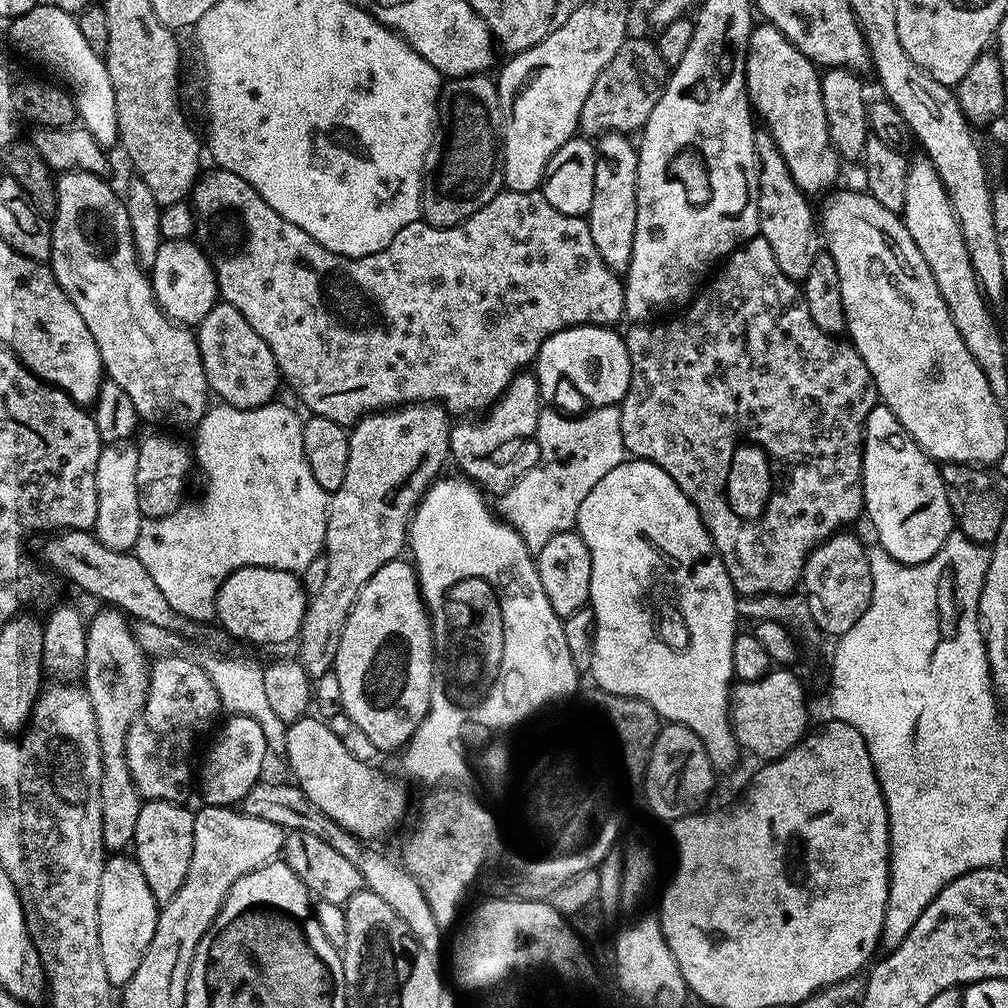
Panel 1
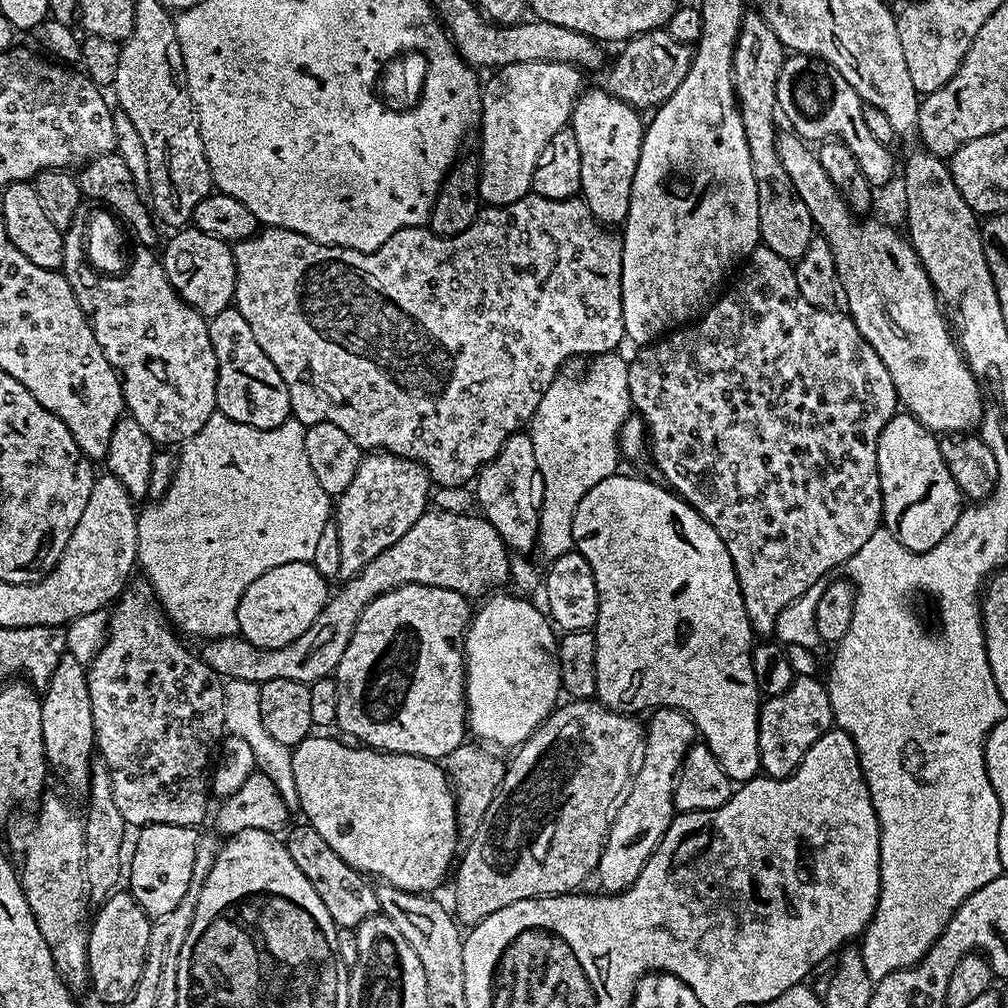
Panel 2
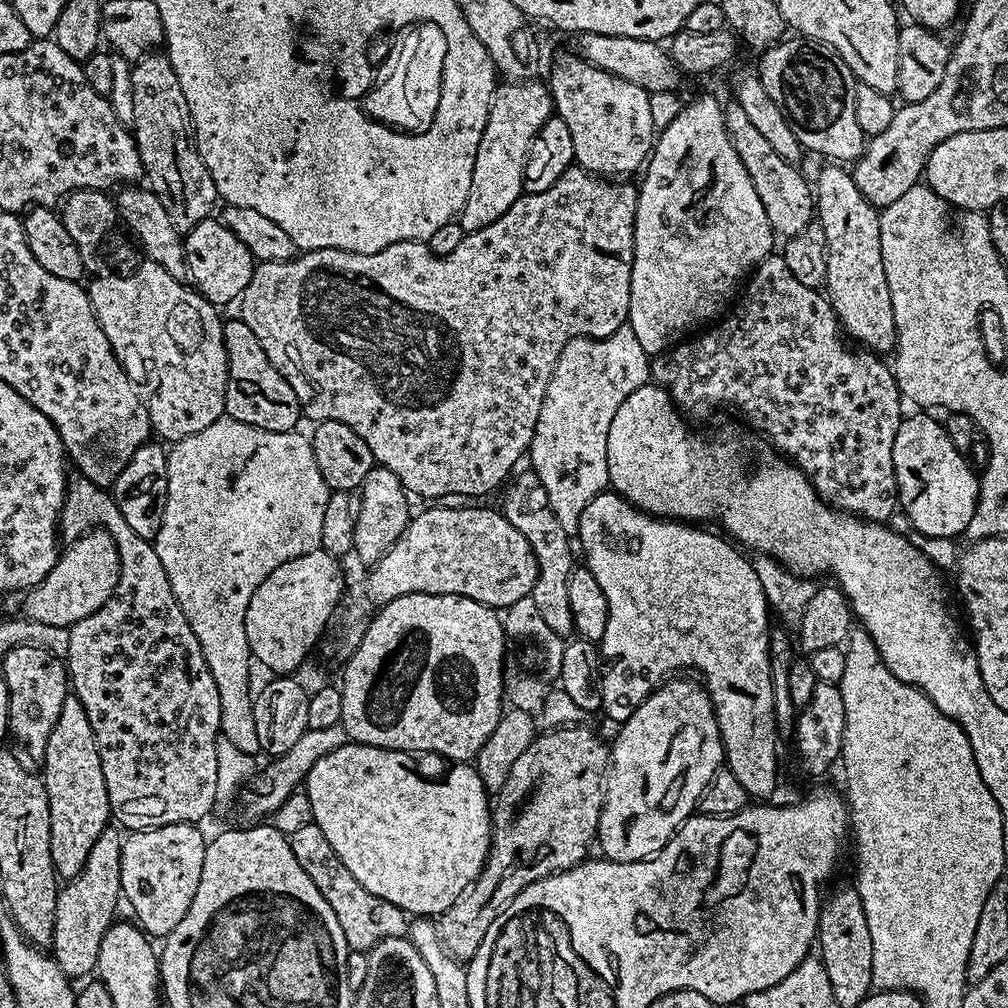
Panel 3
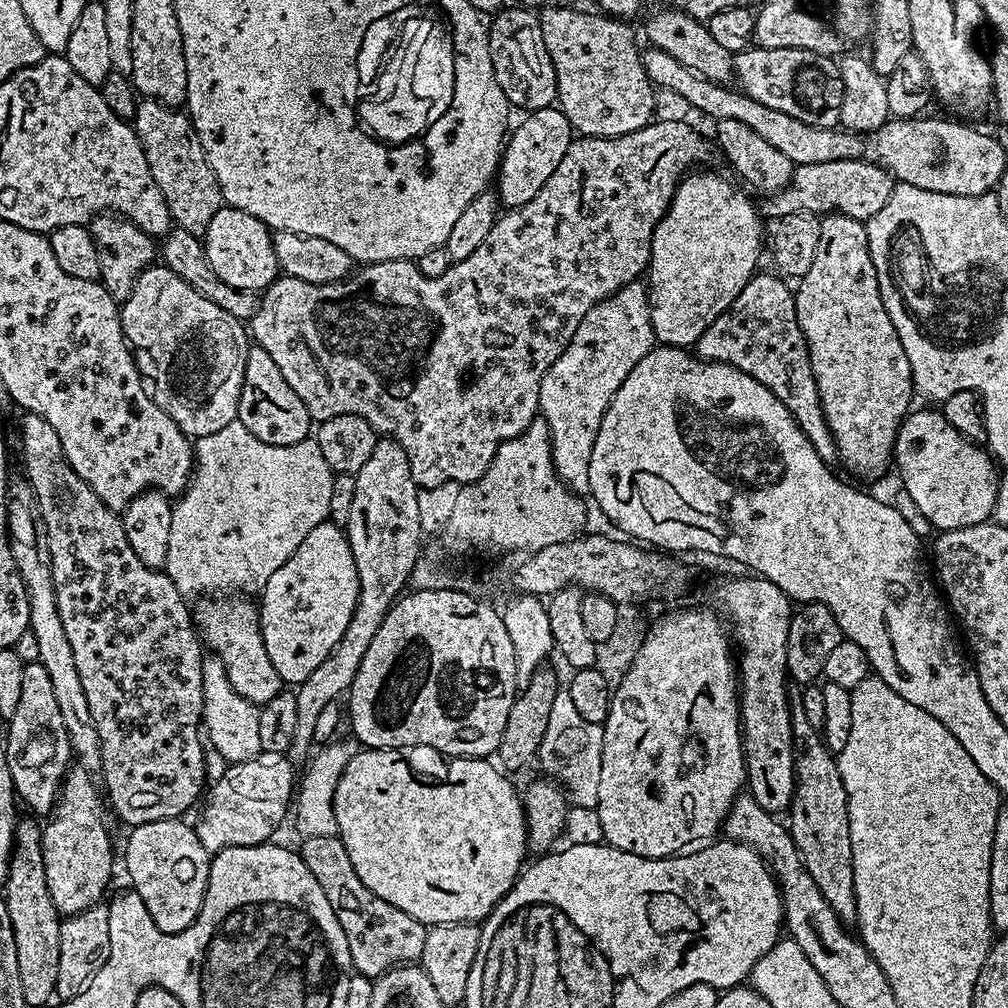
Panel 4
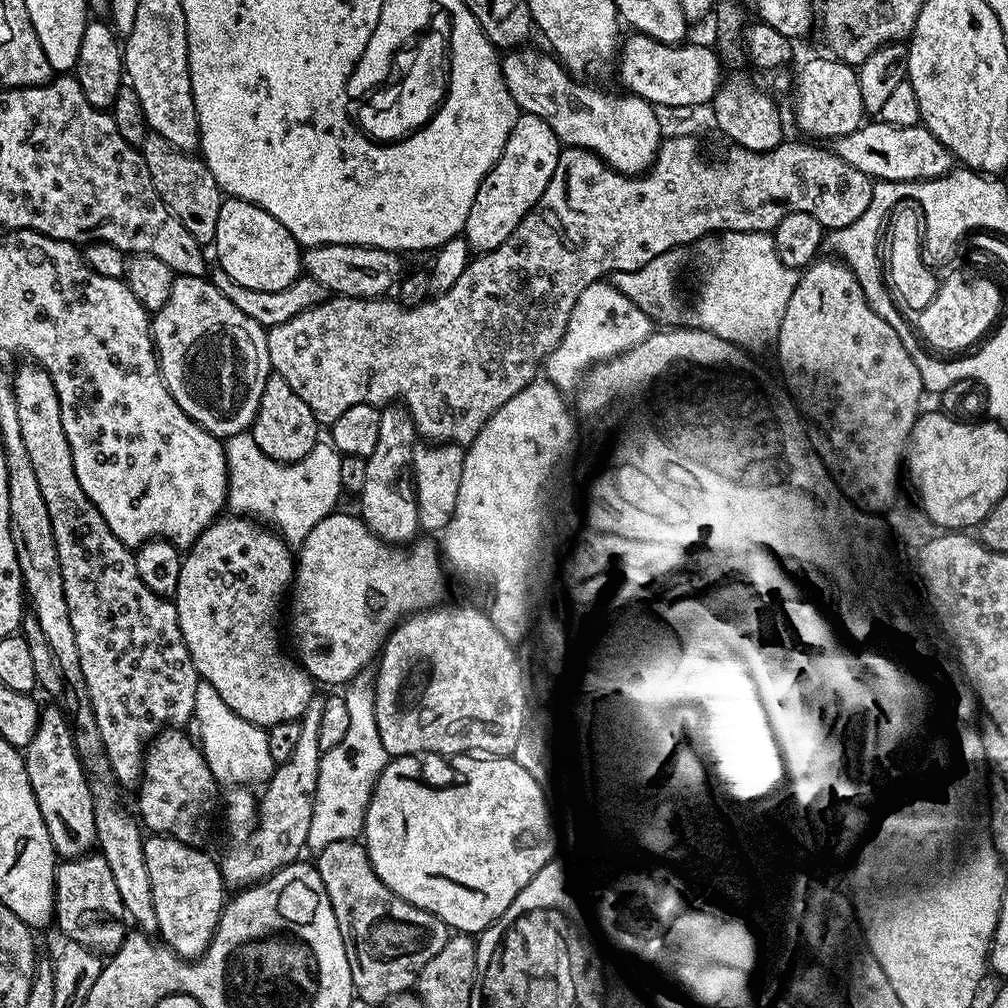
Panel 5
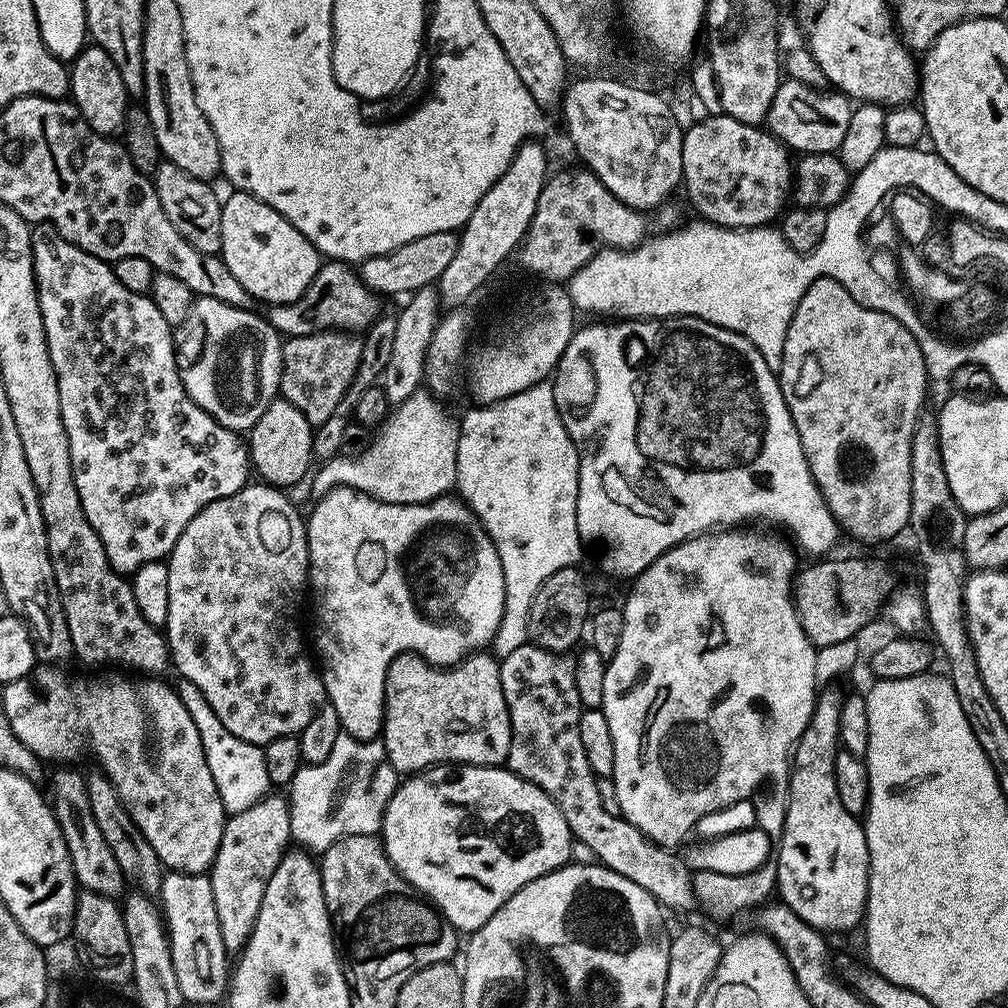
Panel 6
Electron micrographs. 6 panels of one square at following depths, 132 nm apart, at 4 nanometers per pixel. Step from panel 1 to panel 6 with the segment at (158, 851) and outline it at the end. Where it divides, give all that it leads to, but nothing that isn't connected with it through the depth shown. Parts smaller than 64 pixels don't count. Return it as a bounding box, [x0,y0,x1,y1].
[158,871,230,1005]

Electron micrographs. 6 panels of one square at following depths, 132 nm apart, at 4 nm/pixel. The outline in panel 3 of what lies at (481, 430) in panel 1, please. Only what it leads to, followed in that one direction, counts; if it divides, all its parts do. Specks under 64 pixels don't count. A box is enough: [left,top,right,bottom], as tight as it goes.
[502,470,575,638]

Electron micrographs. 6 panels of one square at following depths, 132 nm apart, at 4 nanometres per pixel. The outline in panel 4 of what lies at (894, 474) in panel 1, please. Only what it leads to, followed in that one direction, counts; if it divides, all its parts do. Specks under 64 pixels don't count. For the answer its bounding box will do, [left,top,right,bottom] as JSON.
[894,408,1000,532]

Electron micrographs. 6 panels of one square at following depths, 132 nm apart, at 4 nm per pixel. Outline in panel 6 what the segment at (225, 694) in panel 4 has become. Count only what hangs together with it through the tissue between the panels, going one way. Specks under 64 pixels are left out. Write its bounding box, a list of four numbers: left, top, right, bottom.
[174,678,270,813]

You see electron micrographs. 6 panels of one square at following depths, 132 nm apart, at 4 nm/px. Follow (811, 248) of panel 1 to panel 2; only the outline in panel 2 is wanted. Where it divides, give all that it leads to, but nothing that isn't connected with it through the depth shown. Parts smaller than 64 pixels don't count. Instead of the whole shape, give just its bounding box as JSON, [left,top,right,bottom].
[732,11,814,262]

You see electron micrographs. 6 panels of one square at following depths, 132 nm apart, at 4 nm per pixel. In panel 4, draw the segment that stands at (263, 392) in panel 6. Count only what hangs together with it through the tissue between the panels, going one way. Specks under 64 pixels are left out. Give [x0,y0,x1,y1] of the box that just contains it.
[120,266,250,438]

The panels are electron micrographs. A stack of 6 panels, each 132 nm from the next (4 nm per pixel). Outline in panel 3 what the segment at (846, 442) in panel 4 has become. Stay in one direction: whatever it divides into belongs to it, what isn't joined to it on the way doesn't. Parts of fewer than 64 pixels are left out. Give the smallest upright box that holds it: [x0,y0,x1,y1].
[814,167,896,350]

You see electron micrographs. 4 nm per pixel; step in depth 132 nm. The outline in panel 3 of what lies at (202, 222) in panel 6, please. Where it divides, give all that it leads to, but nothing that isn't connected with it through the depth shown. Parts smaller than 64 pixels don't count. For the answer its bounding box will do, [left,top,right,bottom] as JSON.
[130,54,218,230]

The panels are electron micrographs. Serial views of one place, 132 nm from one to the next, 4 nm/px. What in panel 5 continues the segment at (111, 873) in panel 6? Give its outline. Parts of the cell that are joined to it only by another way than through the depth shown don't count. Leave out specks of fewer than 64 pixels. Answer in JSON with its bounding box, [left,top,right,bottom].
[23,707,97,860]

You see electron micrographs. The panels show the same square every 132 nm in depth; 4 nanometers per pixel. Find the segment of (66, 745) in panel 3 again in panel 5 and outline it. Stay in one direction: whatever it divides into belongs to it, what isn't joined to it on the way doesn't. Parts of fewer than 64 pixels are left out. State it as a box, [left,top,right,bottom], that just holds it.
[55,854,126,954]

